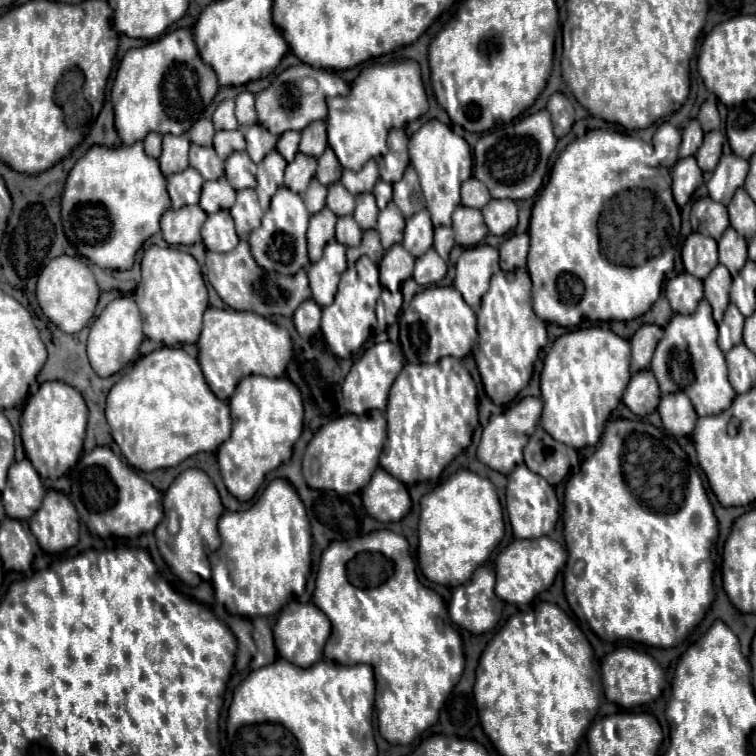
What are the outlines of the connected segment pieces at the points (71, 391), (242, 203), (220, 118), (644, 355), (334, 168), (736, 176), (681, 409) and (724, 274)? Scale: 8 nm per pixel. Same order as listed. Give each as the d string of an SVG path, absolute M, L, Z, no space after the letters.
M62 381L42 383L38 393L28 397L20 419L20 427L22 427L20 435L22 435L26 457L42 477L58 479L76 465L82 453L86 419L88 419L88 407L82 395L68 383Z
M254 189L238 191L236 203L232 205L230 213L232 213L232 219L236 223L236 231L238 231L240 239L246 239L248 233L260 225L260 219L264 215Z
M224 99L214 115L212 115L212 123L216 125L216 131L222 131L222 129L238 129L238 121L236 121L236 115L234 115L234 101L232 99Z
M642 325L634 337L630 339L630 347L632 347L632 363L630 363L630 371L636 373L640 369L648 369L650 361L652 361L652 353L660 341L660 337L664 335L662 327L658 325Z
M328 147L320 157L318 157L318 169L316 169L316 179L322 185L332 185L340 179L342 175L342 165L340 161L336 161L336 155L332 153L332 149Z
M726 153L720 157L720 163L716 165L712 179L708 181L708 193L714 201L720 201L728 205L732 199L732 193L744 185L744 177L748 173L748 161L742 157L736 157L734 153Z
M686 393L662 395L658 413L662 417L664 429L675 437L688 437L694 431L694 425L698 419Z
M716 265L716 267L712 269L712 273L704 279L704 299L712 305L716 323L722 321L724 309L726 309L728 303L730 303L730 301L728 301L730 283L732 283L732 277L730 277L728 269L724 269L724 265Z

